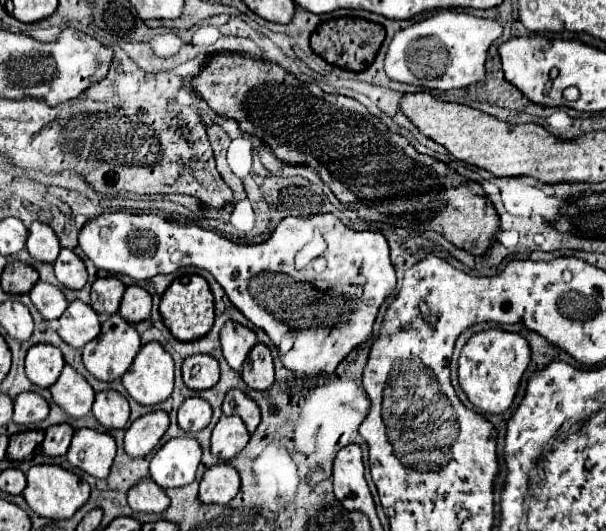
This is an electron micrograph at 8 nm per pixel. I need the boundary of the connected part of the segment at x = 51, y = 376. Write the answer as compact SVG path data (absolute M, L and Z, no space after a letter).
M35 344L27 350L25 372L29 380L41 388L49 388L51 382L59 378L63 366L65 366L65 360L57 346Z

